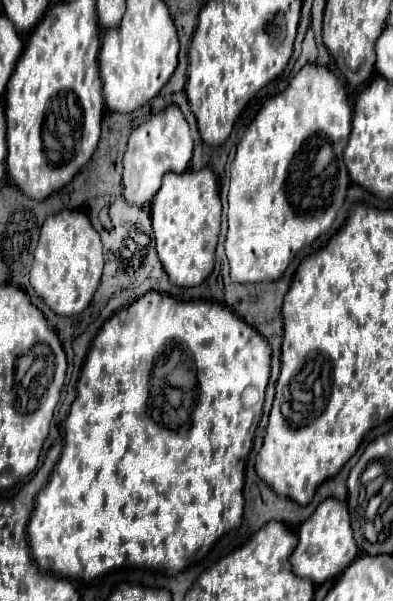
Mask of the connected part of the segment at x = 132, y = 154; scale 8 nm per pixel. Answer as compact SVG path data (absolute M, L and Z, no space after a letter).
M167 107L165 111L153 115L149 121L141 123L127 141L127 151L123 155L123 199L129 205L147 209L161 187L165 173L183 173L189 169L193 155L193 139L189 125L179 109Z

